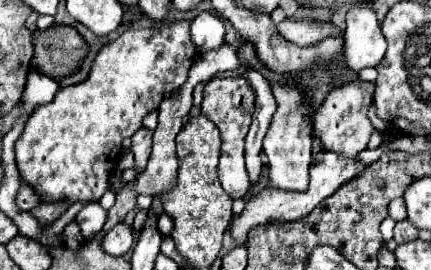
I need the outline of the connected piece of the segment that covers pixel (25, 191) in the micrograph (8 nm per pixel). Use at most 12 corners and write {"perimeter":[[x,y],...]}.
{"perimeter":[[28,184],[16,194],[20,210],[32,210],[40,204],[38,194]]}

